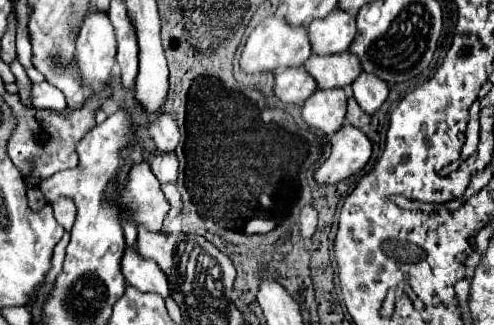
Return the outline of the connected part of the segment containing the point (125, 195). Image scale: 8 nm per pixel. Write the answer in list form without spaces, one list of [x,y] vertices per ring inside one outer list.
[[[147,159],[141,163],[131,163],[127,185],[121,189],[121,201],[139,203],[139,211],[135,211],[133,221],[151,231],[159,231],[163,227],[163,221],[171,209],[157,177],[153,177],[153,171],[149,169]]]

